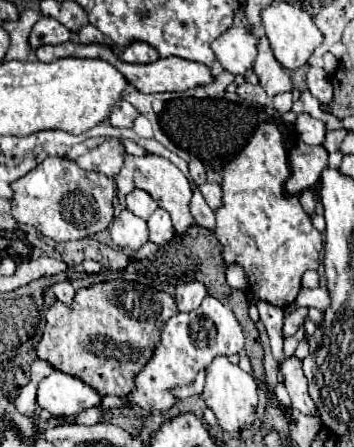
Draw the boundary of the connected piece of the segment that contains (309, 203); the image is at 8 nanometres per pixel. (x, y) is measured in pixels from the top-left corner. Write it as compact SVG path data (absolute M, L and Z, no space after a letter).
M306 189L300 193L300 203L304 207L304 211L308 215L314 215L314 209L316 209L316 203L318 203L318 195L314 189Z

